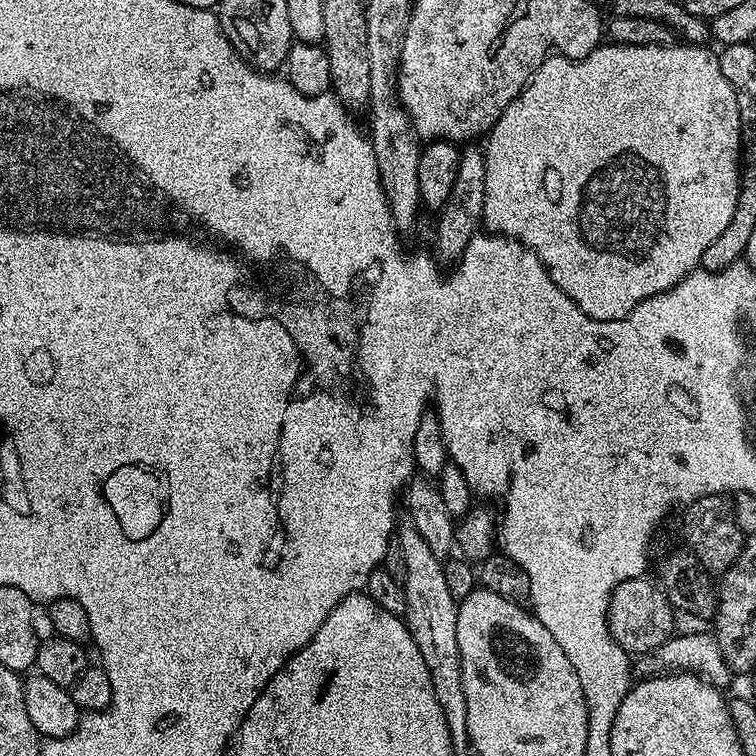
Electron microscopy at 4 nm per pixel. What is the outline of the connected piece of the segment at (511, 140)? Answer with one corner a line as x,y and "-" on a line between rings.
604,42
581,60
572,60
569,56
559,54
547,56
542,62
542,66
538,66
538,70
528,80
528,85
518,94
518,98
514,98
514,102
510,102
510,106
506,106
506,110
500,115
491,132
487,133
488,148
483,149
484,161
486,162
486,202
484,203
483,227
489,233
509,236
512,240
517,240
519,244
526,245
543,262
544,267
552,276
552,281
590,318
595,320
623,320
646,298
670,290
679,280
686,278
691,272
700,268
702,254
706,254
706,250
712,245
714,238
718,238
718,234
722,234
722,230
726,230
726,226
730,226
730,218
734,218
734,206
738,206
738,194
742,179
740,111
734,90
730,86
730,82
726,82
726,74
722,74
720,69
719,55
715,51
707,52
708,50
707,47
693,46
687,42
673,42
666,48
662,46
626,46
625,44

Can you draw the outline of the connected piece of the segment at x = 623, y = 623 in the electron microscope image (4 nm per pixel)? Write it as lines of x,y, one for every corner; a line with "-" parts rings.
648,578
627,580
613,590
610,598
608,607
610,634
614,638
614,642
618,642
618,646
622,646
622,650
629,654
653,652
671,639
677,631
677,613
674,611
672,603
668,601
663,588
657,586
653,581
652,584

